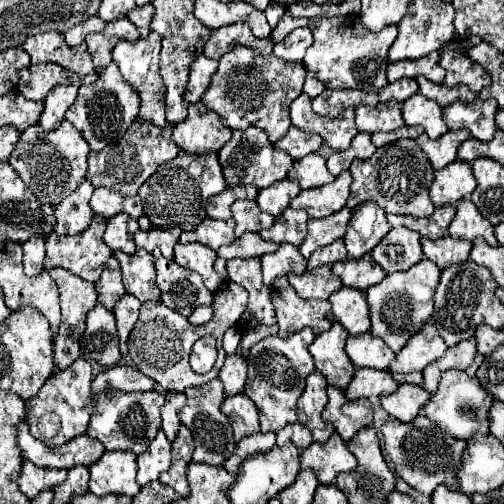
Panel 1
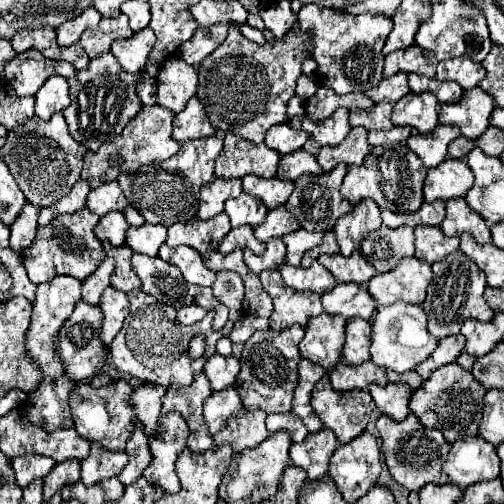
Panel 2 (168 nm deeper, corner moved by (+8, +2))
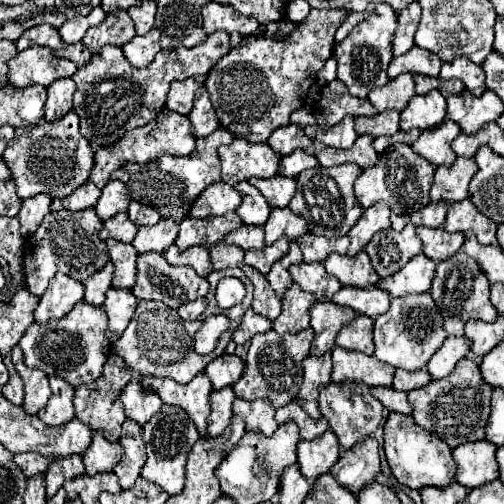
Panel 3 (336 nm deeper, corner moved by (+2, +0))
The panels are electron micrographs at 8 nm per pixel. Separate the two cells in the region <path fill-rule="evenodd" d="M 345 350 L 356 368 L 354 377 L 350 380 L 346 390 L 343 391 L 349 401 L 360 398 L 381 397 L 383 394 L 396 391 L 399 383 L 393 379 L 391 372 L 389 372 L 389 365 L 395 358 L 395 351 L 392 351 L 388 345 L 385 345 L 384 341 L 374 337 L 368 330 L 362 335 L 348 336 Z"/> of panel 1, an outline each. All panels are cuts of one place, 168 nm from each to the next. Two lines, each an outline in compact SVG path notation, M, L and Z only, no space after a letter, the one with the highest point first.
M369 330L362 335L348 336L345 350L356 369L389 370L389 365L395 358L395 351L380 338L374 337Z
M360 368L355 370L354 377L343 392L349 401L354 401L394 393L398 385L399 383L393 379L389 370Z

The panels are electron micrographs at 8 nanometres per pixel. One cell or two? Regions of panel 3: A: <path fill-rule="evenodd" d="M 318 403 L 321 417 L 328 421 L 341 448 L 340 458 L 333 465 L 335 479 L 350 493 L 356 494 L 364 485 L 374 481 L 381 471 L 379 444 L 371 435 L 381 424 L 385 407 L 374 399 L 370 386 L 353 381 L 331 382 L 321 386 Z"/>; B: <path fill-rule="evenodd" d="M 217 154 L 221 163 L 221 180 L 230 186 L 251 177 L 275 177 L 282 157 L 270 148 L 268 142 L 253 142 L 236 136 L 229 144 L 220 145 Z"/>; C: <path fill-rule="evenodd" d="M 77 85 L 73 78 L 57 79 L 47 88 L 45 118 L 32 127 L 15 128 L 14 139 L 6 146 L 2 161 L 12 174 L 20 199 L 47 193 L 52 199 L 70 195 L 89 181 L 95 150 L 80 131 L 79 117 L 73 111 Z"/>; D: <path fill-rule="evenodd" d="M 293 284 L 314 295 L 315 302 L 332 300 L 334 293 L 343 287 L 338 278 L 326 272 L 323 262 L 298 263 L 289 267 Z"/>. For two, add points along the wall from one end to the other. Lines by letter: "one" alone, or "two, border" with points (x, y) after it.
A: two, border (371, 436), (359, 440), (350, 448), (341, 450)
B: one
C: two, border (72, 110), (68, 110), (56, 120), (44, 120)
D: one

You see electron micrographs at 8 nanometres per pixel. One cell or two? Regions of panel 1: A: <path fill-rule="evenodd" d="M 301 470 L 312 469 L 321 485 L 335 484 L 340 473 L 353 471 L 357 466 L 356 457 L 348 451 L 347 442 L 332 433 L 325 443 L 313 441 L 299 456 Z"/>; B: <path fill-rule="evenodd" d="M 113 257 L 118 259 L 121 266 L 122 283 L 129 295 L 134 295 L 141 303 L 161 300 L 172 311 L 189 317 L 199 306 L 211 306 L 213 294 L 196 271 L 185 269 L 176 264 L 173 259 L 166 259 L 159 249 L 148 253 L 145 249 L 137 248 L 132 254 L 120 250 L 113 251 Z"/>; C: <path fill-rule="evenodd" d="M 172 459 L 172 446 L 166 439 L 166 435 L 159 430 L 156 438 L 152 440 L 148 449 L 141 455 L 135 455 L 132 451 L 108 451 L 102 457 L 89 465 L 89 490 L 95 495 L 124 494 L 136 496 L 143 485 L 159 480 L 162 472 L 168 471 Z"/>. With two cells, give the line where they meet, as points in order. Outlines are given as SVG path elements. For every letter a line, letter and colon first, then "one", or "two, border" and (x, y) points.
A: one
B: two, border (152, 254), (155, 284), (159, 290), (160, 299)
C: two, border (137, 455), (136, 482), (141, 487)

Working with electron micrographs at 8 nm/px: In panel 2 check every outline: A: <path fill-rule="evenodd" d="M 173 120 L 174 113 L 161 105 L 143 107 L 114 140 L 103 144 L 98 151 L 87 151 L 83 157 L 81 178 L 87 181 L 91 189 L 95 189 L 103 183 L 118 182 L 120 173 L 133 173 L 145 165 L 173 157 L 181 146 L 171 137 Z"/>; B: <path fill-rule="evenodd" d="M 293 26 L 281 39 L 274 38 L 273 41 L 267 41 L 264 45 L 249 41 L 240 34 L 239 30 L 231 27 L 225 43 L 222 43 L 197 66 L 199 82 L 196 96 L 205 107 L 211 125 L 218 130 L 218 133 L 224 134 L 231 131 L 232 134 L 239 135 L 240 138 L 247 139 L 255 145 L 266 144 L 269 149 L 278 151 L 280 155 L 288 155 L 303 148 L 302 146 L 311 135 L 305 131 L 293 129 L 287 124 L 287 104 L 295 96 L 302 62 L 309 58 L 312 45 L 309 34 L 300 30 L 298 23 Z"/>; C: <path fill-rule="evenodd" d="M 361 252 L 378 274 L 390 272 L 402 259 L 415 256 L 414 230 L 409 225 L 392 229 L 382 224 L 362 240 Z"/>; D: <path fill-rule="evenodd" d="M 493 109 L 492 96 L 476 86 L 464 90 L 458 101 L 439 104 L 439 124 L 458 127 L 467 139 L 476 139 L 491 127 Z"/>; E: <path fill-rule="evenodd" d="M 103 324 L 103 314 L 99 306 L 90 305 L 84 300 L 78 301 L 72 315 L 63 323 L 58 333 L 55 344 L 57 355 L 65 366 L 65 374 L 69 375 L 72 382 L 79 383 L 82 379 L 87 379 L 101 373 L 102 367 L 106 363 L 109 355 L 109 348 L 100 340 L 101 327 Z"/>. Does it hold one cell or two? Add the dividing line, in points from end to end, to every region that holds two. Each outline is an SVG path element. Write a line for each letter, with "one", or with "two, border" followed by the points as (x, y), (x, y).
A: one
B: two, border (286, 123), (281, 122), (273, 125), (265, 133), (264, 143)
C: one
D: one
E: one

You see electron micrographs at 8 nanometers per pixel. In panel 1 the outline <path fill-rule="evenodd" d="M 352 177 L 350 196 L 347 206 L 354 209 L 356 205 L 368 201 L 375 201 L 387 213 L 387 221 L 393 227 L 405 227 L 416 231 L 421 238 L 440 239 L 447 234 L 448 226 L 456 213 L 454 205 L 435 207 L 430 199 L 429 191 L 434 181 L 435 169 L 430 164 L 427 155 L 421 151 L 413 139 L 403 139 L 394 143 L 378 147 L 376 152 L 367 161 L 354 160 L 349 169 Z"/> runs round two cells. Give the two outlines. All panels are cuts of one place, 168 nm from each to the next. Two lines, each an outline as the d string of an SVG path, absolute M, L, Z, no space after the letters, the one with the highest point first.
M406 138L378 147L367 161L354 160L349 171L352 182L347 206L350 210L360 203L375 201L387 214L426 218L434 213L429 191L435 169L413 139Z
M454 205L435 207L432 216L422 218L408 215L387 214L387 221L393 227L405 227L416 231L421 238L440 239L447 234L448 226L454 218Z

